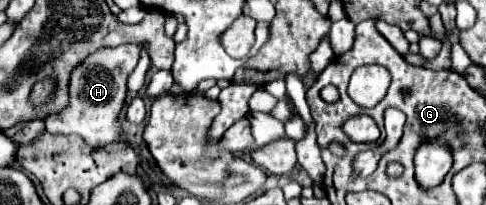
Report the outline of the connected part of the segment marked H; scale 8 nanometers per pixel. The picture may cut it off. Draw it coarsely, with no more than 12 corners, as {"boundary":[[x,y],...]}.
{"boundary":[[141,47],[95,51],[73,71],[53,135],[119,141],[127,77]]}

